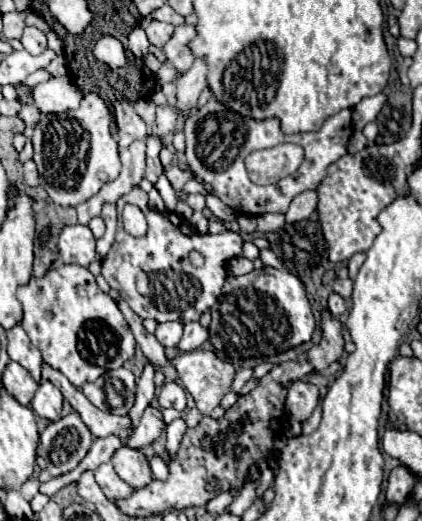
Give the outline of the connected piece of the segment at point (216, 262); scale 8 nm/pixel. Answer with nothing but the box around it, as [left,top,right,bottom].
[101,187,243,323]

